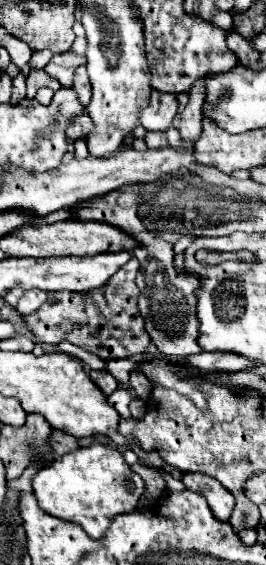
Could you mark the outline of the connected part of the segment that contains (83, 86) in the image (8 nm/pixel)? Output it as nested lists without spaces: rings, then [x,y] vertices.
[[[80,66],[80,68],[74,72],[74,84],[72,84],[72,88],[74,88],[76,94],[78,94],[78,100],[80,100],[84,106],[88,106],[88,100],[90,100],[90,96],[92,96],[92,88],[90,88],[88,72],[86,72],[84,66]]]

